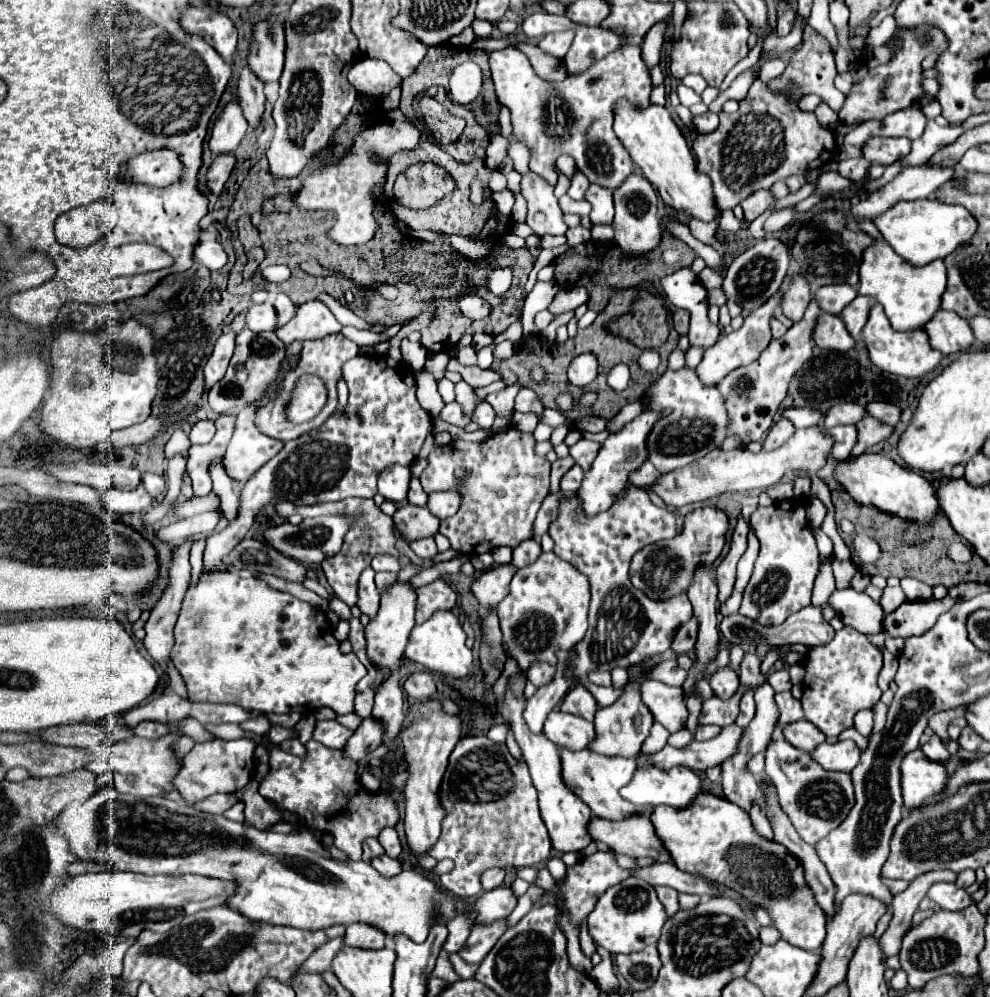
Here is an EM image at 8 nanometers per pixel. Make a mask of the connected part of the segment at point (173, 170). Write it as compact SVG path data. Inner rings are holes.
M160 148L136 156L130 162L128 172L136 182L166 188L182 180L184 164L180 162L180 156L174 150Z

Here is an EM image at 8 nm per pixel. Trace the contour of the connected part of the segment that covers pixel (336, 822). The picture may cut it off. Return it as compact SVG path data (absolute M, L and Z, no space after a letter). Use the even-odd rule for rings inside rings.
M262 736L260 744L270 754L270 770L260 782L260 794L278 808L296 814L302 826L332 834L334 846L346 852L350 860L360 860L362 842L366 838L378 838L384 828L394 828L398 824L398 802L384 788L378 792L366 790L360 784L358 764L342 750L332 750L310 740L306 744L306 756L302 758L284 752L278 744L270 742L268 736Z

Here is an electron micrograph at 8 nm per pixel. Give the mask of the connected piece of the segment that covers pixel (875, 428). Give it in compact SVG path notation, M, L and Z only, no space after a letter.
M872 416L864 418L864 422L858 422L856 428L858 428L858 444L854 446L852 454L866 452L866 448L870 448L882 440L888 440L894 432L894 426L880 422L878 418L872 418Z

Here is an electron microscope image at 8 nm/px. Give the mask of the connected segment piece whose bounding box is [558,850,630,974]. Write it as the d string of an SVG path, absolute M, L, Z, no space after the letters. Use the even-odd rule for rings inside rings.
M596 852L588 858L582 858L578 864L570 866L568 872L566 872L566 880L562 884L558 884L562 896L564 896L564 902L566 902L566 910L568 914L562 914L562 910L558 910L558 922L560 922L560 928L564 930L566 938L568 938L568 958L572 962L572 966L576 966L576 970L584 970L586 974L590 974L592 970L592 962L590 958L586 958L580 950L580 944L578 944L578 926L580 922L584 920L586 914L590 914L596 906L596 900L614 884L622 882L624 878L628 878L630 872L620 868L618 862L616 862L616 854L614 852Z

